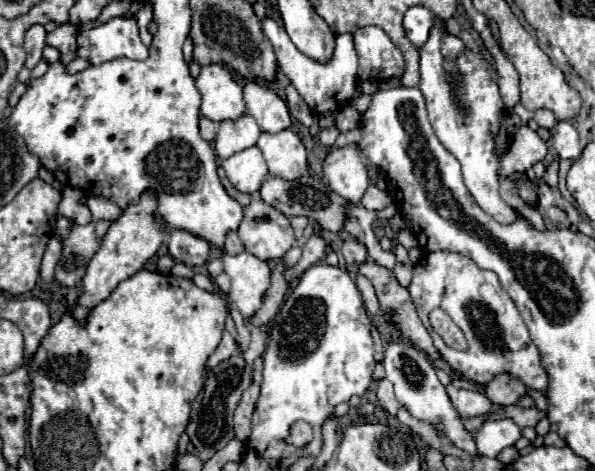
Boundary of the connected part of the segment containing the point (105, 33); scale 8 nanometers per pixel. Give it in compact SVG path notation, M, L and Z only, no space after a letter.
M112 18L110 22L78 36L78 56L88 58L92 64L102 64L114 58L144 60L148 48L138 36L134 18Z

